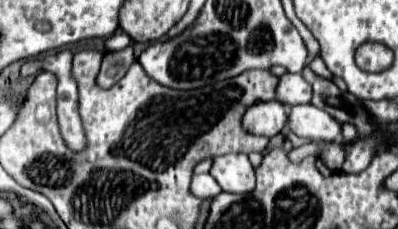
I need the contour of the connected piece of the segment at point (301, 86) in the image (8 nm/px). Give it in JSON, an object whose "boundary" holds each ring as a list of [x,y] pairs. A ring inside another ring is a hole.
{"boundary":[[[285,73],[277,85],[277,99],[289,107],[309,103],[311,101],[311,85],[307,85],[307,81],[301,73],[299,75]]]}

